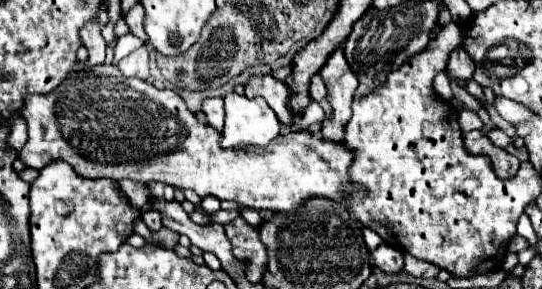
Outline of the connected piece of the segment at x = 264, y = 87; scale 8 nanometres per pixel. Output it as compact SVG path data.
M264 75L264 77L250 77L244 85L244 95L246 97L262 97L266 99L266 103L272 107L272 111L276 111L276 117L282 121L282 123L288 123L288 125L294 125L298 119L290 113L288 109L288 99L290 99L290 91L288 87L274 79L272 75Z

